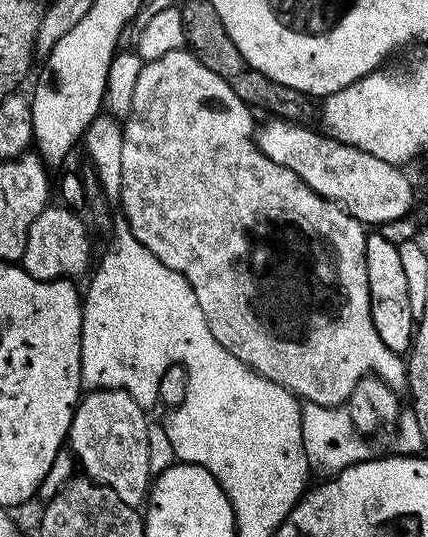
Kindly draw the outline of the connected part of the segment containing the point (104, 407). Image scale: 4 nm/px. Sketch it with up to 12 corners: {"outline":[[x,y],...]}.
{"outline":[[90,389],[68,447],[85,474],[141,508],[151,420],[120,389]]}

